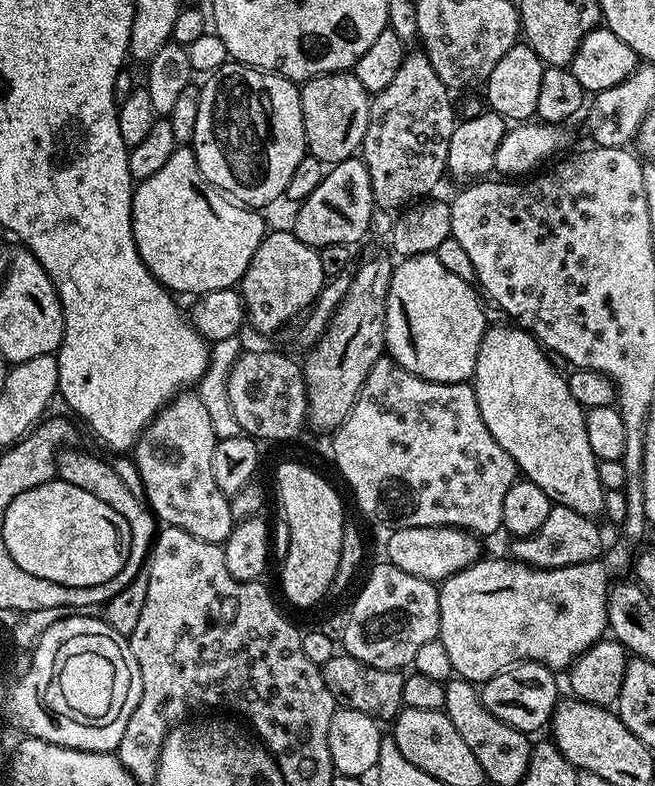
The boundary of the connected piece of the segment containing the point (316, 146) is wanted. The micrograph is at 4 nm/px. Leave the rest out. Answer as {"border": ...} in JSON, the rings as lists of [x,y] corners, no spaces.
{"border":[[[351,71],[328,72],[324,76],[315,76],[312,80],[303,81],[300,88],[302,102],[302,126],[306,130],[307,155],[321,161],[324,166],[340,164],[344,160],[353,159],[361,151],[368,125],[368,105],[370,94],[358,82]]]}

